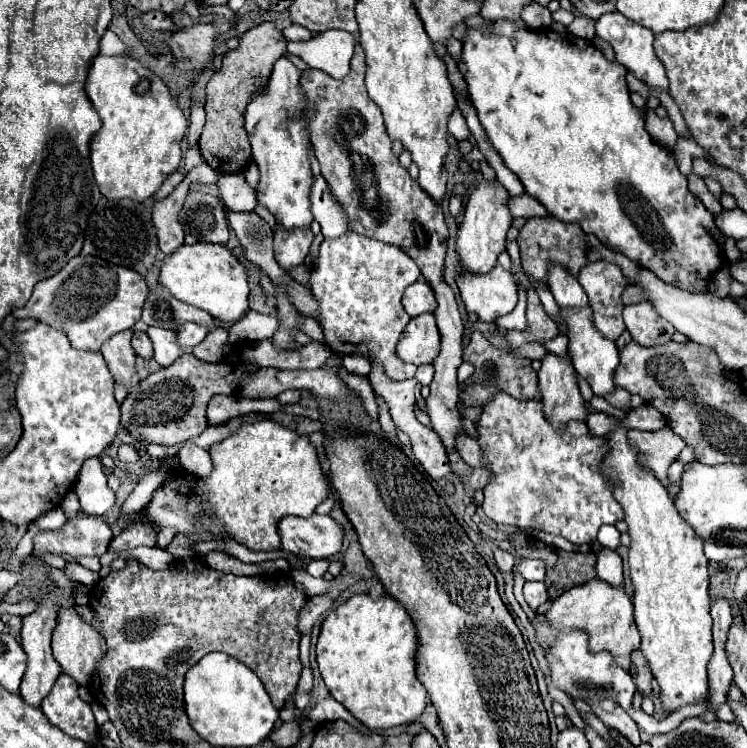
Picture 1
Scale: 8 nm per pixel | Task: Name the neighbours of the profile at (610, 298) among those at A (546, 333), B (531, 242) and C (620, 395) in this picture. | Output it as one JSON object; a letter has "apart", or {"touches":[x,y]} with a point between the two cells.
{"A":"apart","B":{"touches":[582,268]},"C":"apart"}

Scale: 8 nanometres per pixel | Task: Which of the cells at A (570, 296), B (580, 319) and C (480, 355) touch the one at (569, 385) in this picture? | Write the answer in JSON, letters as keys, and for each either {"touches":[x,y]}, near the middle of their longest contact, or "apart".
{"A":"apart","B":{"touches":[572,363]},"C":{"touches":[538,385]}}

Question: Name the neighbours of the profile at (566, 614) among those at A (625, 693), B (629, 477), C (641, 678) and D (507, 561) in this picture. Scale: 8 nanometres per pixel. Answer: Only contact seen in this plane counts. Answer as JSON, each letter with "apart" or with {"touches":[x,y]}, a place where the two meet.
{"A":{"touches":[588,641]},"B":{"touches":[635,623]},"C":{"touches":[630,658]},"D":"apart"}

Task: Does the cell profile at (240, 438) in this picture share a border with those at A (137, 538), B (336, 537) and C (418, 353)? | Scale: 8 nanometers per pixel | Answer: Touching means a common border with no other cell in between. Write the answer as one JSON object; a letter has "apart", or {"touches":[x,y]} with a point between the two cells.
{"A":{"touches":[151,526]},"B":{"touches":[286,516]},"C":"apart"}

